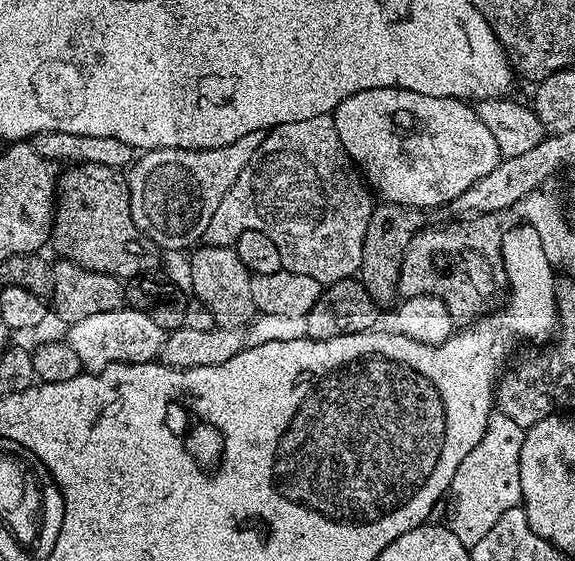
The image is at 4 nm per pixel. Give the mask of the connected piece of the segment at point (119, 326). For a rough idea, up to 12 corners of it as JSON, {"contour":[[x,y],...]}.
{"contour":[[132,307],[68,326],[86,370],[156,362],[166,330]]}

